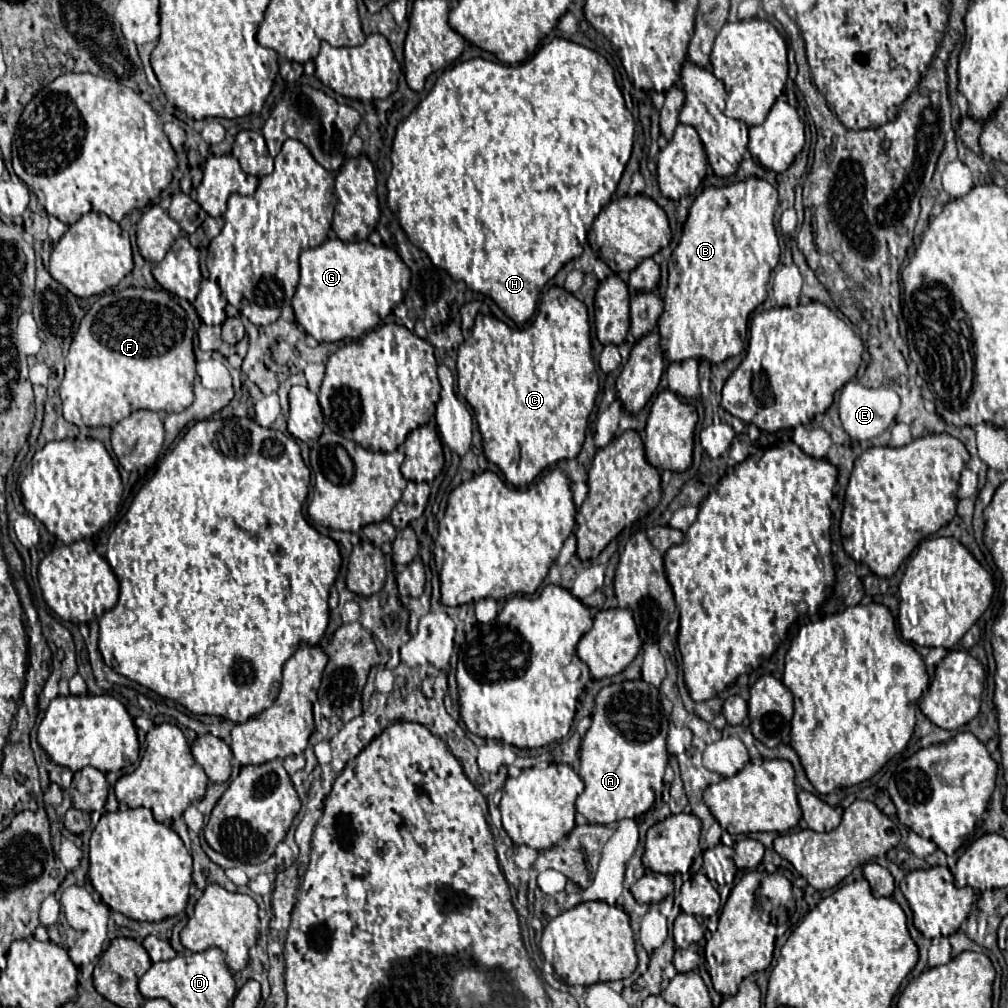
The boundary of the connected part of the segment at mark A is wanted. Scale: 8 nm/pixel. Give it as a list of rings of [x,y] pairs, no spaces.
[[[642,679],[622,681],[606,685],[598,691],[594,699],[592,723],[586,731],[580,747],[580,779],[584,781],[582,795],[576,797],[576,811],[582,813],[588,823],[610,825],[626,817],[644,815],[654,803],[654,779],[664,777],[664,769],[668,763],[666,751],[666,735],[668,735],[668,719],[660,705],[660,691],[654,685],[644,683]]]

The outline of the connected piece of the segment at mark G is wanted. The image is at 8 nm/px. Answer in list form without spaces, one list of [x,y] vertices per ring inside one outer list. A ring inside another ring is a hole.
[[[328,239],[320,247],[306,249],[299,257],[300,279],[296,287],[296,295],[292,299],[294,315],[298,325],[312,335],[316,341],[334,343],[342,339],[358,339],[368,329],[374,329],[392,309],[403,300],[410,285],[410,270],[396,249],[392,247],[376,247],[370,241],[344,243],[340,239]]]

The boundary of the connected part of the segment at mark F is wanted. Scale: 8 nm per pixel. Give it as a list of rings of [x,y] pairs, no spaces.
[[[128,287],[118,293],[106,293],[84,315],[78,333],[72,339],[70,353],[66,357],[66,375],[60,383],[60,399],[64,419],[78,427],[102,427],[116,425],[134,411],[166,411],[178,413],[192,405],[192,383],[196,377],[196,359],[192,351],[194,325],[186,311],[178,305],[168,291]]]

